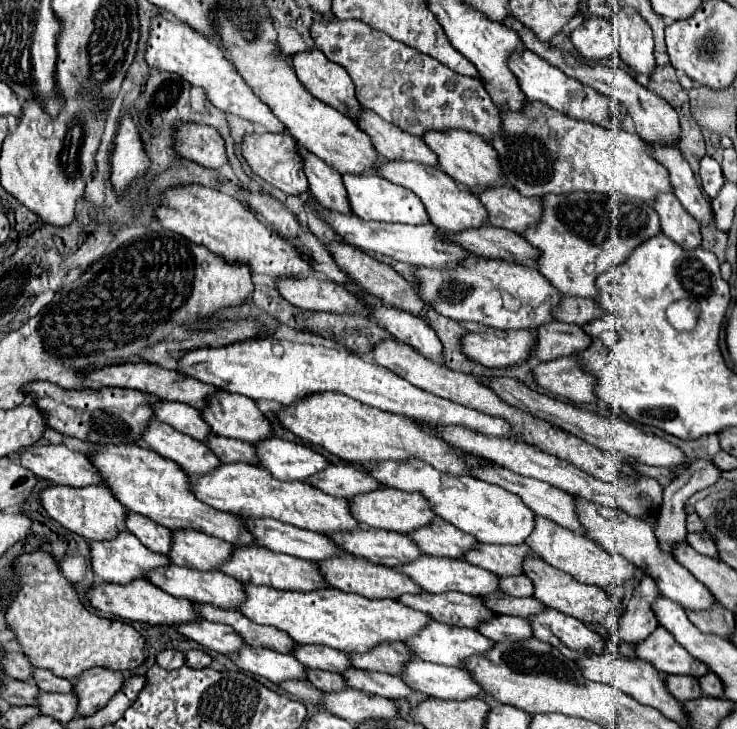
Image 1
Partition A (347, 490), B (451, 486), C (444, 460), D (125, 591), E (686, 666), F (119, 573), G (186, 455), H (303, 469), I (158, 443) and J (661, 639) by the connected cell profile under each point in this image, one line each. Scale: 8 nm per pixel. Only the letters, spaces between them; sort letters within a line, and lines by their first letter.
A
B
C
D
E J
F
G I
H

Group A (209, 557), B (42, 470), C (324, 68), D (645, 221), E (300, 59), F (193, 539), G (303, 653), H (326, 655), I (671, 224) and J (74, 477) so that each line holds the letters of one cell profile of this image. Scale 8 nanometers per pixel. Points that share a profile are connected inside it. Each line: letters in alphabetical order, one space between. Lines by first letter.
A F
B J
C E
D
G H
I

